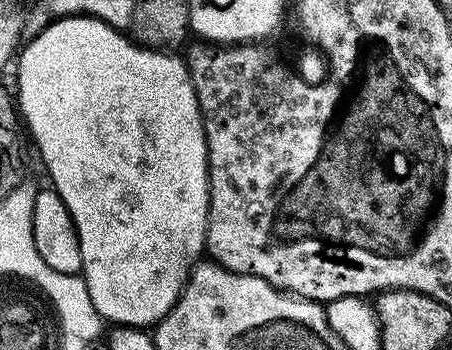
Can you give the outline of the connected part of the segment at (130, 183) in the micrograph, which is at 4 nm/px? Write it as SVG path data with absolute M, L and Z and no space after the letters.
M94 16L61 17L47 24L31 40L34 41L27 48L25 45L21 49L16 60L16 65L18 64L16 108L20 113L20 120L26 123L26 128L30 131L43 162L46 163L46 172L51 180L49 183L58 192L68 215L71 216L82 255L80 275L88 286L92 306L96 306L103 321L111 325L149 329L174 309L192 266L197 265L203 255L206 242L206 219L210 209L210 170L206 166L206 130L202 127L202 111L198 105L194 83L190 81L187 61L183 57L181 60L178 56L169 56L166 50L151 50Z

